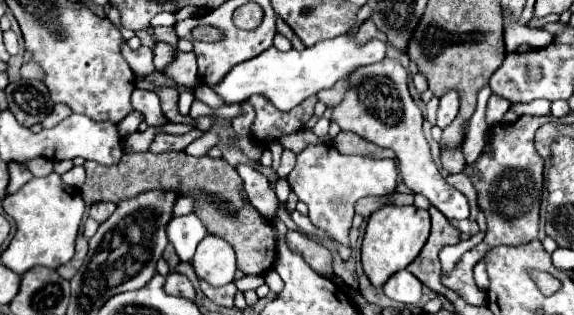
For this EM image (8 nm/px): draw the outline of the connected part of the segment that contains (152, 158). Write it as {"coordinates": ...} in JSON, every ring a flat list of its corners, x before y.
{"coordinates":[[183,151,171,153,125,153,117,165,105,167,95,161,85,161,87,181,81,187,85,205,99,201,119,203,149,189,169,189,179,195,195,197,195,213,211,235,223,237,237,253,237,267,245,275,265,275,275,263,273,227,251,205,241,201,239,189,243,181,239,173,225,161,213,157,191,157]]}

